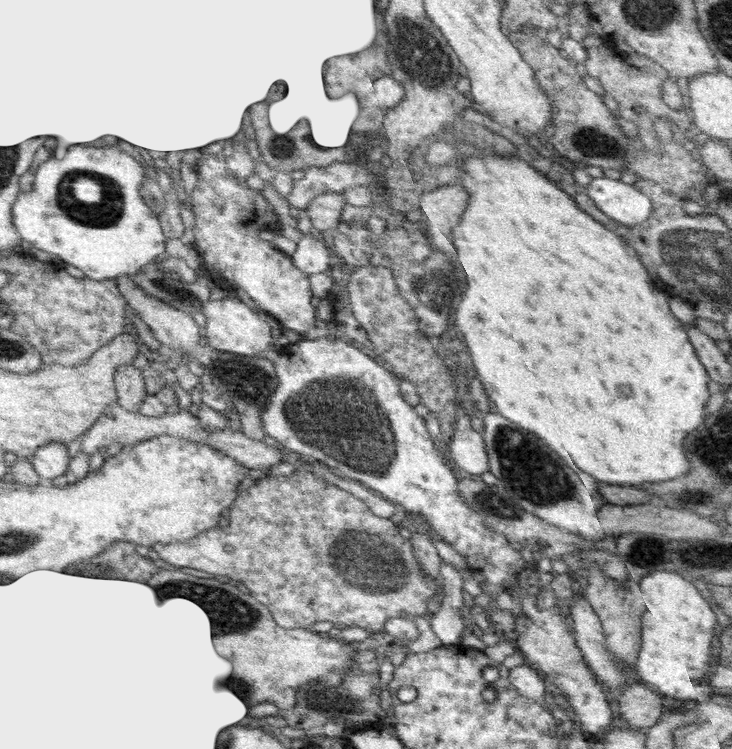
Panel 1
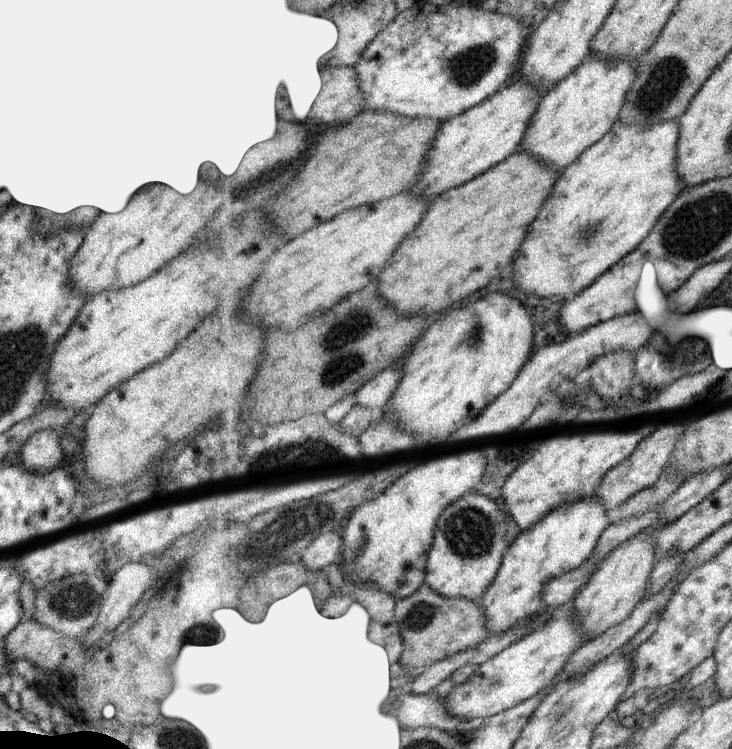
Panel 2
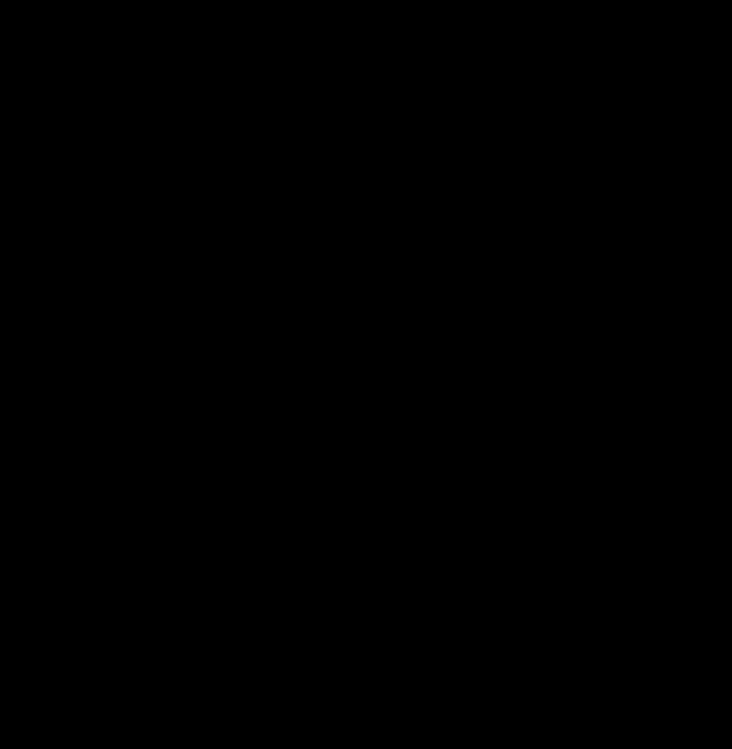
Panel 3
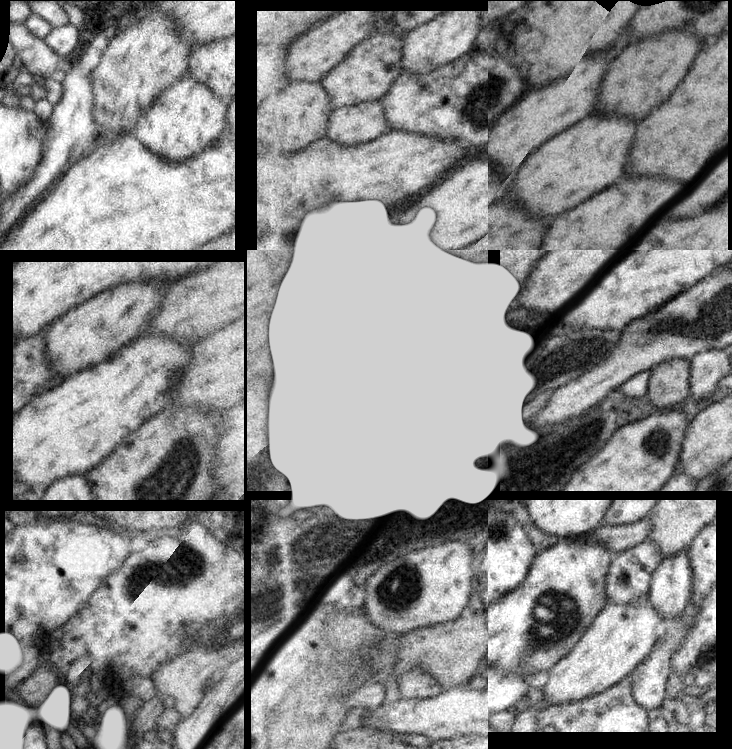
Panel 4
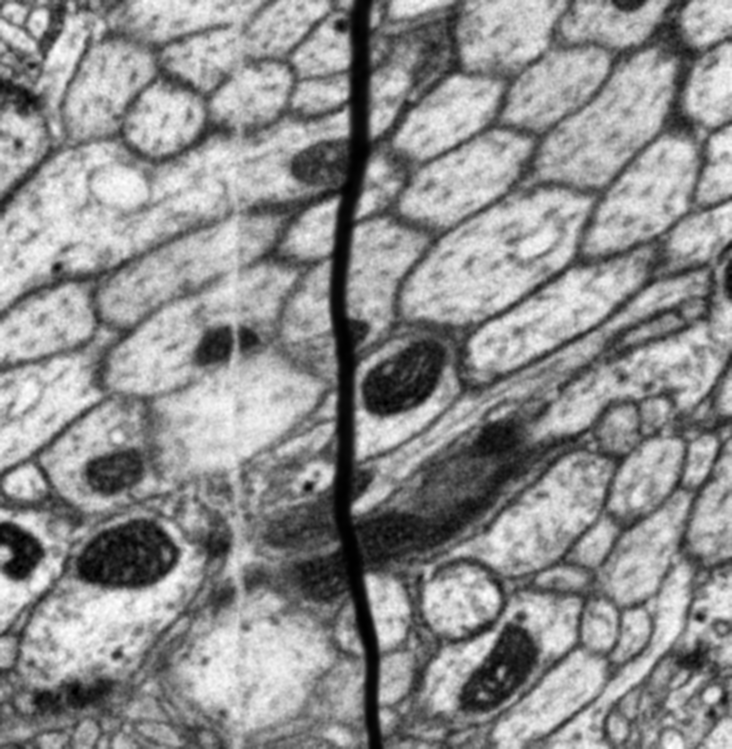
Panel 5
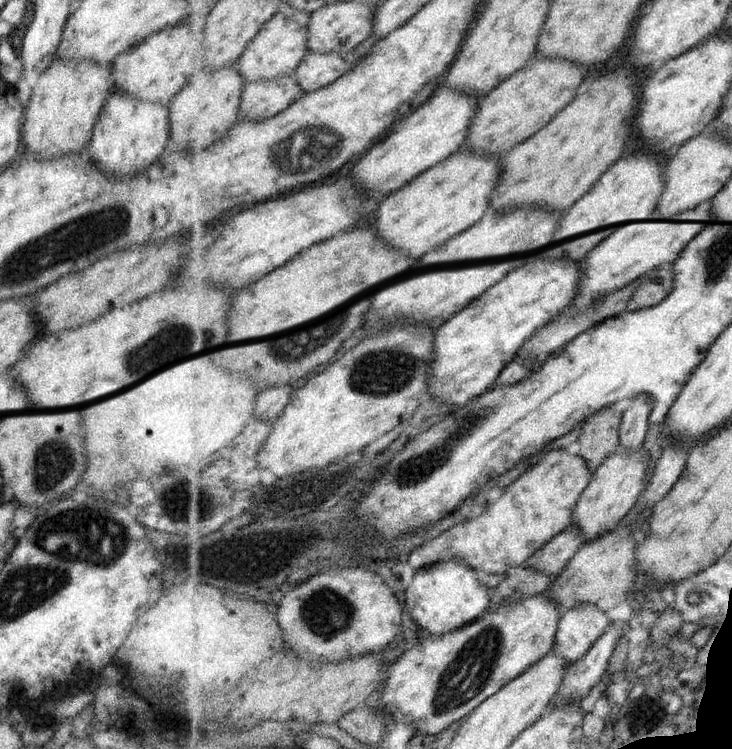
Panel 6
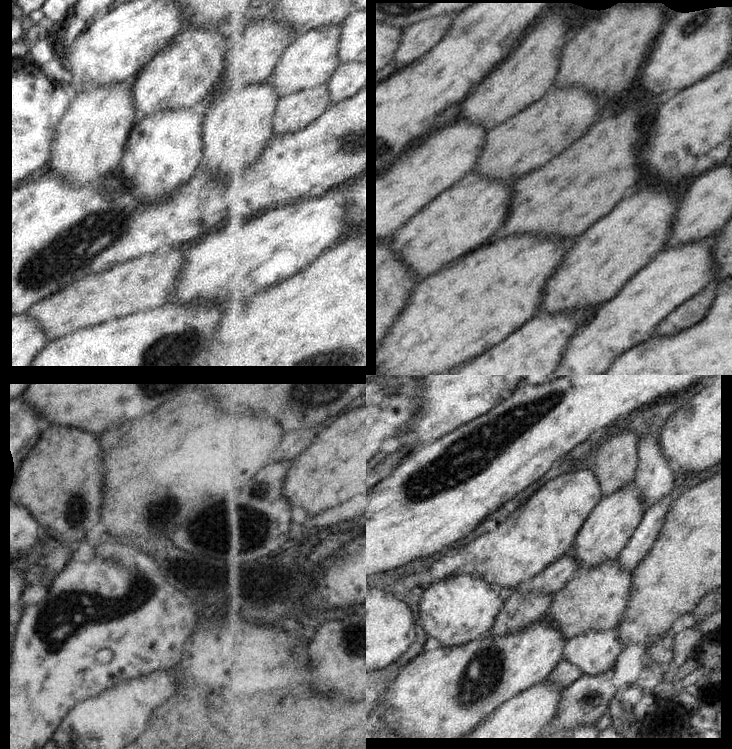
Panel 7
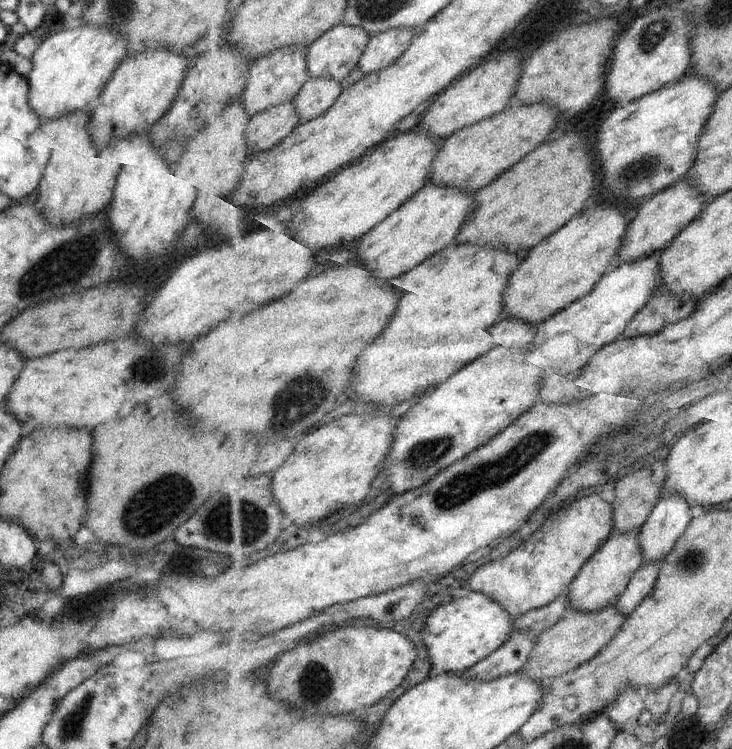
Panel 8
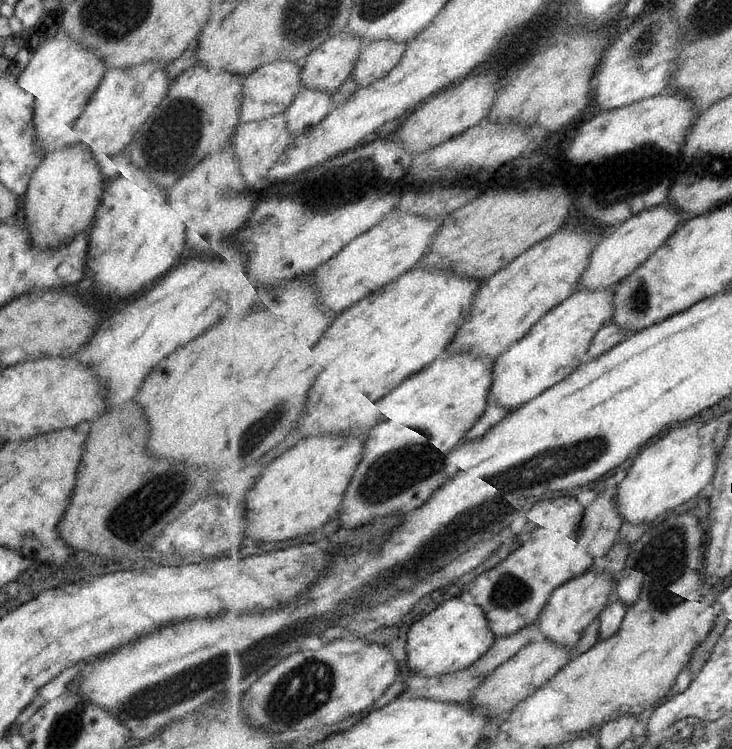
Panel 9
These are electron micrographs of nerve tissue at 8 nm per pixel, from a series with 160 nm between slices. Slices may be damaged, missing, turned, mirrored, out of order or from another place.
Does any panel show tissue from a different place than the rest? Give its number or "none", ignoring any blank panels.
1

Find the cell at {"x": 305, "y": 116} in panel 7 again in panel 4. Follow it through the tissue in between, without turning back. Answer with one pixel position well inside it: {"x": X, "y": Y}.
{"x": 360, "y": 124}

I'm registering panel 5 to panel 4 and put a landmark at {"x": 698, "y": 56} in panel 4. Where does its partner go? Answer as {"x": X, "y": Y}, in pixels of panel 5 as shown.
{"x": 633, "y": 47}

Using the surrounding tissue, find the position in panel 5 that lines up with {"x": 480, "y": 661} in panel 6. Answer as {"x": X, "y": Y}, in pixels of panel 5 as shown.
{"x": 497, "y": 675}

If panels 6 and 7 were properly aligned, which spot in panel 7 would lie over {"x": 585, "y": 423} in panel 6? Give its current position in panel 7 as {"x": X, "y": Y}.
{"x": 604, "y": 428}

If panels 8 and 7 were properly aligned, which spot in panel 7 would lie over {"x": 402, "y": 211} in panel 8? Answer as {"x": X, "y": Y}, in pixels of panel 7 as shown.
{"x": 424, "y": 219}

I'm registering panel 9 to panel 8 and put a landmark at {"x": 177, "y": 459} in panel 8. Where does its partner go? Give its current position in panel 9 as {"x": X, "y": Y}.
{"x": 174, "y": 461}

